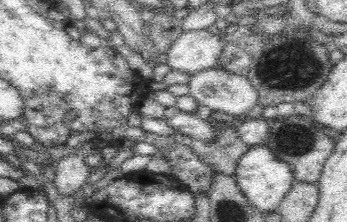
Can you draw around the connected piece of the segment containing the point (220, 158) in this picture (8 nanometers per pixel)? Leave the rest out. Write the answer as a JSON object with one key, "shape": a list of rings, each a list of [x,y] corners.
{"shape":[[[213,124],[216,133],[218,133],[218,138],[210,146],[198,140],[189,140],[181,133],[176,134],[175,140],[184,146],[188,146],[215,174],[223,173],[234,176],[238,162],[250,149],[242,143],[233,126]]]}

